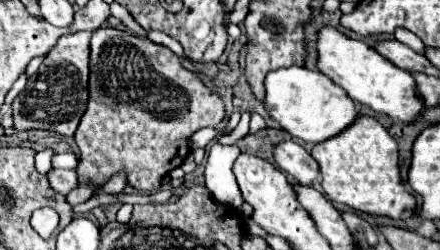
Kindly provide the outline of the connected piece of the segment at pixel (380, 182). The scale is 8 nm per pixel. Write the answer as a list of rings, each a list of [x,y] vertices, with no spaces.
[[[359,113],[341,133],[315,143],[311,155],[321,167],[321,185],[333,203],[343,203],[371,215],[387,215],[391,219],[409,219],[413,215],[415,197],[401,185],[397,143],[373,115]]]

